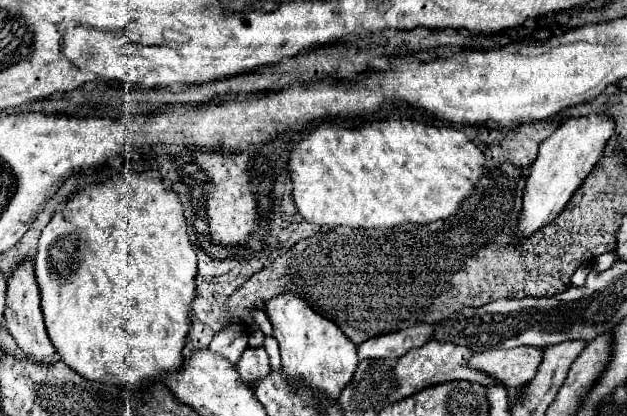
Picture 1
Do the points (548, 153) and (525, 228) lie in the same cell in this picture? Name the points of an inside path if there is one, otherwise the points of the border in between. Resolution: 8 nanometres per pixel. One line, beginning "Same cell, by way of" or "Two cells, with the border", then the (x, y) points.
Same cell, by way of (540, 190)

